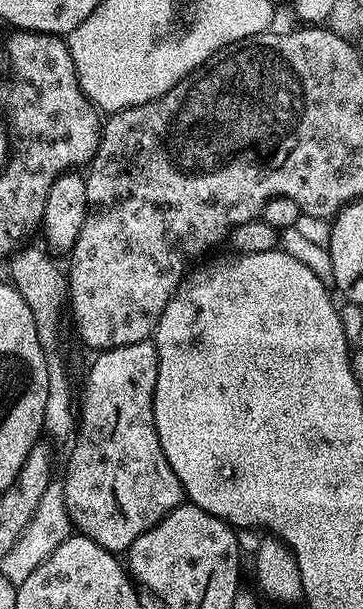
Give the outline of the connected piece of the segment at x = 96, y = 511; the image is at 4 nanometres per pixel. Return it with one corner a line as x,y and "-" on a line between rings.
152,339
143,342
135,342
131,346
119,346
118,348
106,348
100,353
101,356
89,368
89,377
85,380
85,398
83,406
79,408
79,431
76,433
77,445
69,456
69,469
63,475
65,497
69,517
73,519
73,527
80,535
91,538
99,546
114,554
128,553
129,547
147,530
151,530
162,520
167,513
175,510
186,499
185,491
181,489
179,478
175,470
167,462
163,454
163,446
159,446
159,434
155,430
155,418
153,417
153,395
155,394
155,382
157,381
157,346

